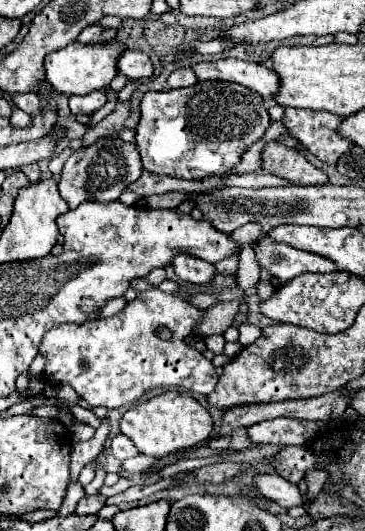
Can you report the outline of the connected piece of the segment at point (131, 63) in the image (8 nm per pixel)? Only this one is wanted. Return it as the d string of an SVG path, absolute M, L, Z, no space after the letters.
M125 51L117 61L117 73L125 75L127 79L143 79L153 73L153 63L145 53Z

